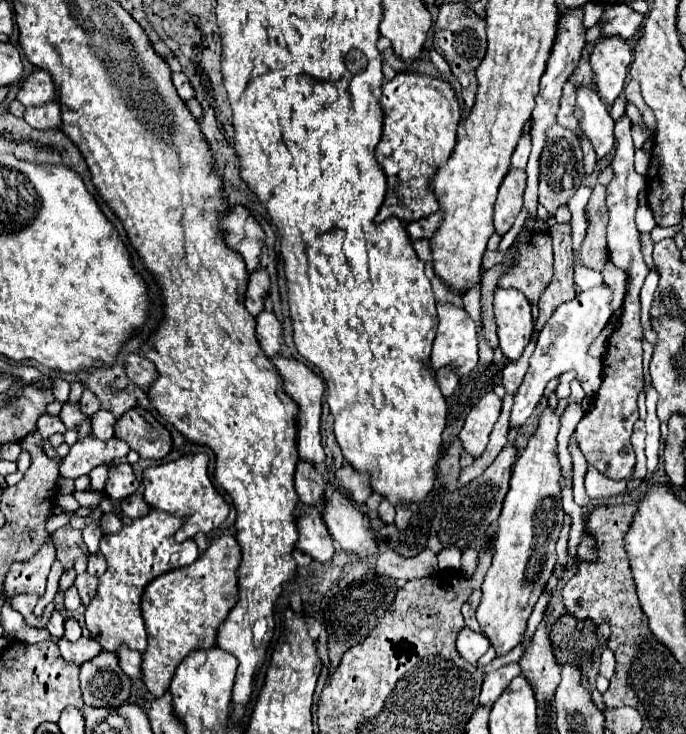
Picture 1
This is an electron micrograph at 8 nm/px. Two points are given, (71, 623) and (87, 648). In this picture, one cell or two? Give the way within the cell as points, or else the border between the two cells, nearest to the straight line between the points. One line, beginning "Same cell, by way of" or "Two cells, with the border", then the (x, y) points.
Two cells, with the border (64, 636), (65, 639), (68, 639), (72, 642), (78, 641), (82, 637)

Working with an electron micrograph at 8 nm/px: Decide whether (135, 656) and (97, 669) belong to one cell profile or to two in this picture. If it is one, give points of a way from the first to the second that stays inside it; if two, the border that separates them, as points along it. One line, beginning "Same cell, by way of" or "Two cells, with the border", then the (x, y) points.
Two cells, with the border (115, 652), (115, 655), (117, 655), (117, 659), (119, 662), (119, 667), (121, 667), (123, 673), (125, 673), (126, 676), (129, 676), (132, 680)

